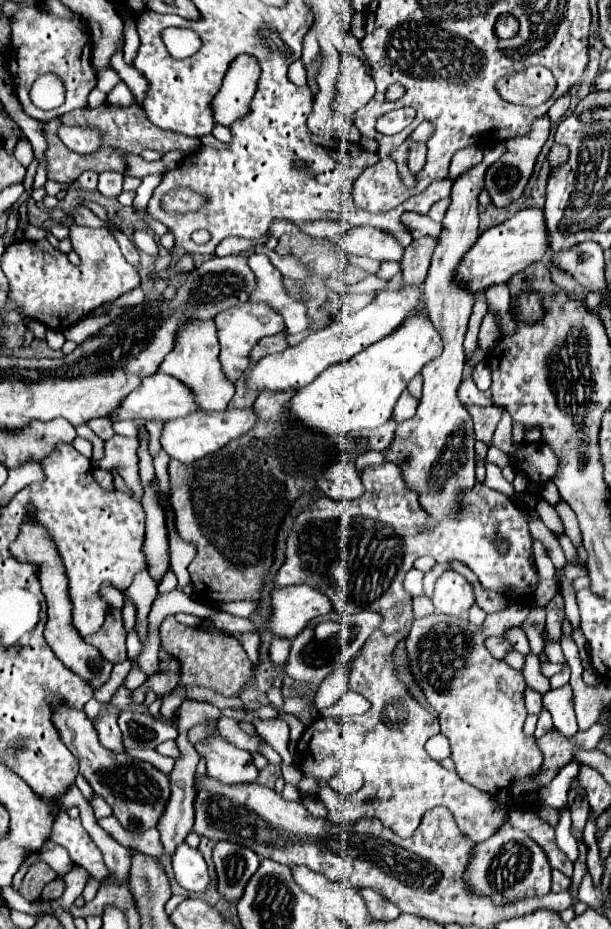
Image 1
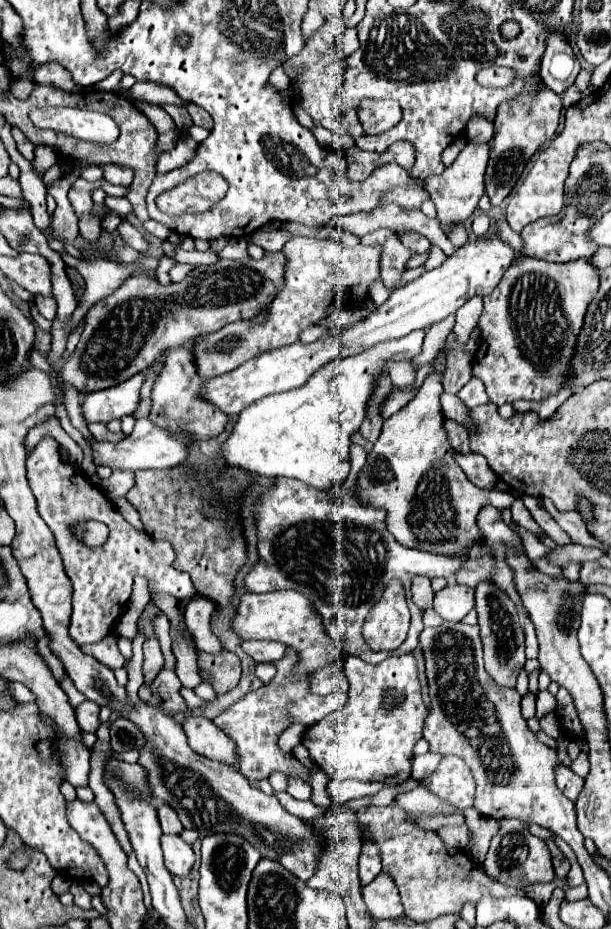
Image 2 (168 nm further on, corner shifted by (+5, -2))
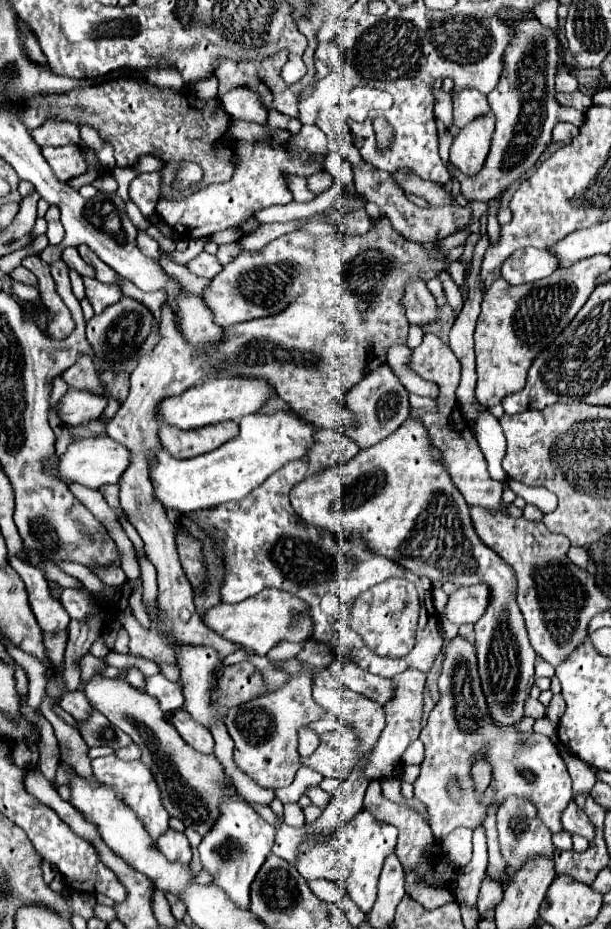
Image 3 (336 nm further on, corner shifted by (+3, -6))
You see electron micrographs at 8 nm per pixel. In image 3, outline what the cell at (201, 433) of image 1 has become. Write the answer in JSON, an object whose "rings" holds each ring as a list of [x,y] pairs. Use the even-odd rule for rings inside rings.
{"rings":[[[98,435],[90,439],[74,441],[68,451],[58,459],[58,477],[64,483],[80,483],[92,489],[98,489],[106,483],[118,483],[122,473],[130,467],[132,453],[122,443],[110,439],[108,435]]]}

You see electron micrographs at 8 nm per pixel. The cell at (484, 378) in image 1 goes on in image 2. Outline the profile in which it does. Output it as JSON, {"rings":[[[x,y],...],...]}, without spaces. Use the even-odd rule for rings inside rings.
{"rings":[[[474,377],[462,387],[462,391],[458,391],[458,399],[460,399],[468,409],[488,403],[488,395],[486,395],[486,391],[484,391],[484,385],[482,385],[478,379],[474,379]]]}

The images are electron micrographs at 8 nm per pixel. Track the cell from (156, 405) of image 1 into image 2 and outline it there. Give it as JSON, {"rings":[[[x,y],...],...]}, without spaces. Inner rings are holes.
{"rings":[[[140,373],[124,383],[118,383],[116,387],[108,387],[106,391],[92,391],[92,395],[86,395],[82,403],[86,421],[108,423],[112,419],[122,419],[126,415],[132,415],[140,403],[142,383],[144,375]]]}

